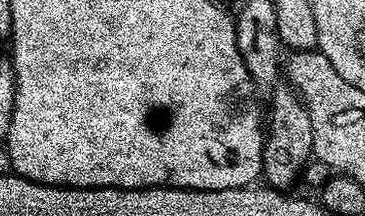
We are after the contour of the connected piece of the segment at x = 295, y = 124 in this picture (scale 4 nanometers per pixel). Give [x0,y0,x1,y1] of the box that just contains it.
[262,85,314,188]

